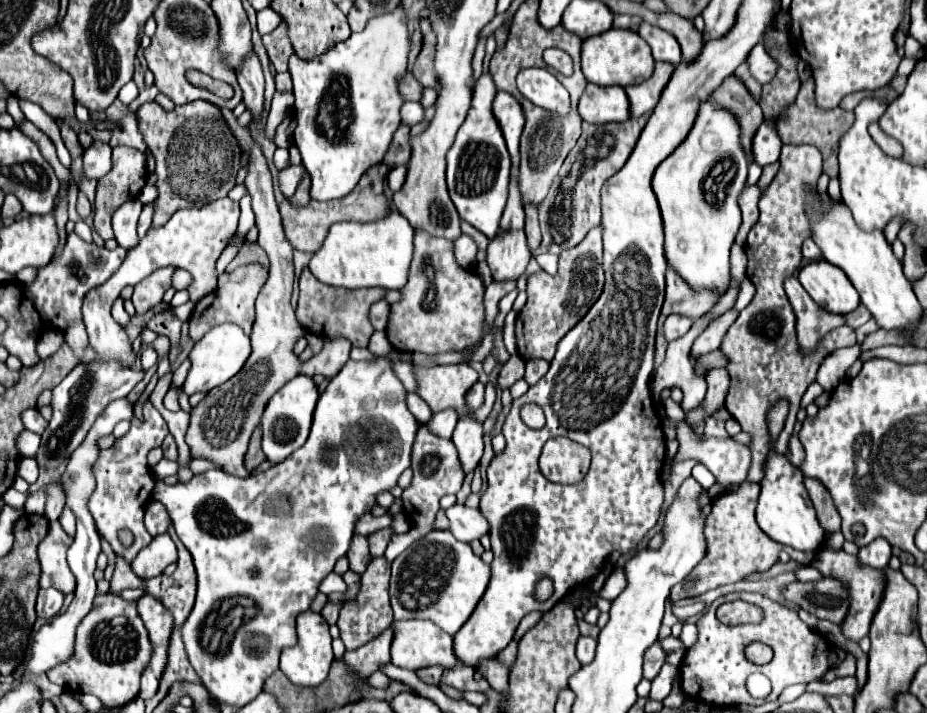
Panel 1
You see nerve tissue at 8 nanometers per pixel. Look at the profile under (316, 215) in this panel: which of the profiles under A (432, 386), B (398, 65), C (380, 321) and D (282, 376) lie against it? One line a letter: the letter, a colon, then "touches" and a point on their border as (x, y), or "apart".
A: apart
B: touches (348, 192)
C: apart
D: touches (283, 229)

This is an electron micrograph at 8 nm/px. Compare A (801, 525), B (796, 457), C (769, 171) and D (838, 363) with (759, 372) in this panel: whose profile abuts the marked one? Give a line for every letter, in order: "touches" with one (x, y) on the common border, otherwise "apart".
A: touches (766, 462)
B: touches (789, 437)
C: touches (773, 177)
D: touches (830, 354)

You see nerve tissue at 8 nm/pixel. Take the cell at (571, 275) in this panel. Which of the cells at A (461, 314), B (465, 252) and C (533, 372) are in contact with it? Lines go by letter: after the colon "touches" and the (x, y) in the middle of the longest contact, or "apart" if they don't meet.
A: apart
B: apart
C: touches (538, 357)

